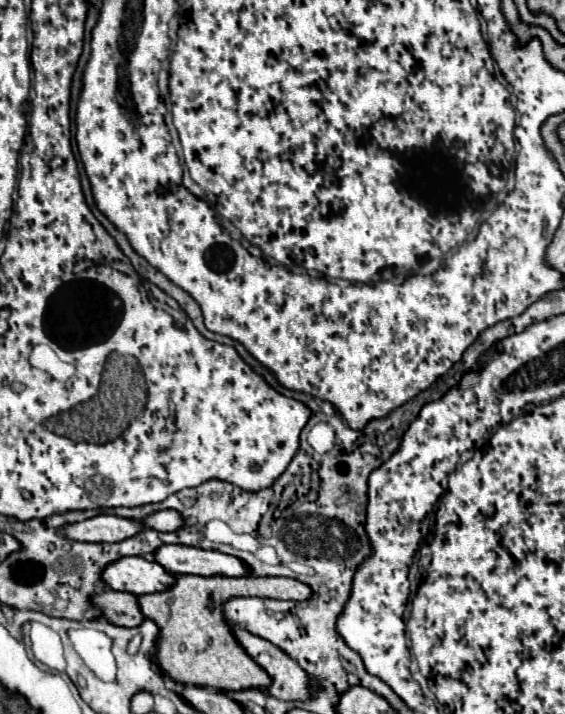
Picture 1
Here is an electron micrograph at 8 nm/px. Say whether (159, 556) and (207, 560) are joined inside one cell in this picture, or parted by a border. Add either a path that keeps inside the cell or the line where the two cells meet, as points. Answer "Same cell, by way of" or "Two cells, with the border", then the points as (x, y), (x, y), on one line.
Same cell, by way of (185, 553)

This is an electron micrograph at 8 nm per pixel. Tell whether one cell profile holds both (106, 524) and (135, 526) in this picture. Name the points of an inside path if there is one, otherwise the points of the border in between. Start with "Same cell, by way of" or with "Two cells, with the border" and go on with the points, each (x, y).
Same cell, by way of (123, 524)

